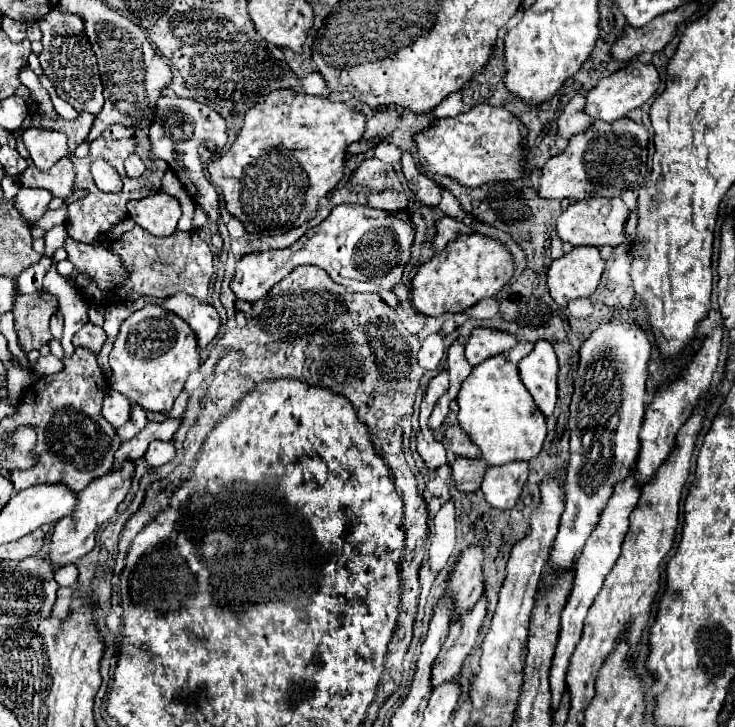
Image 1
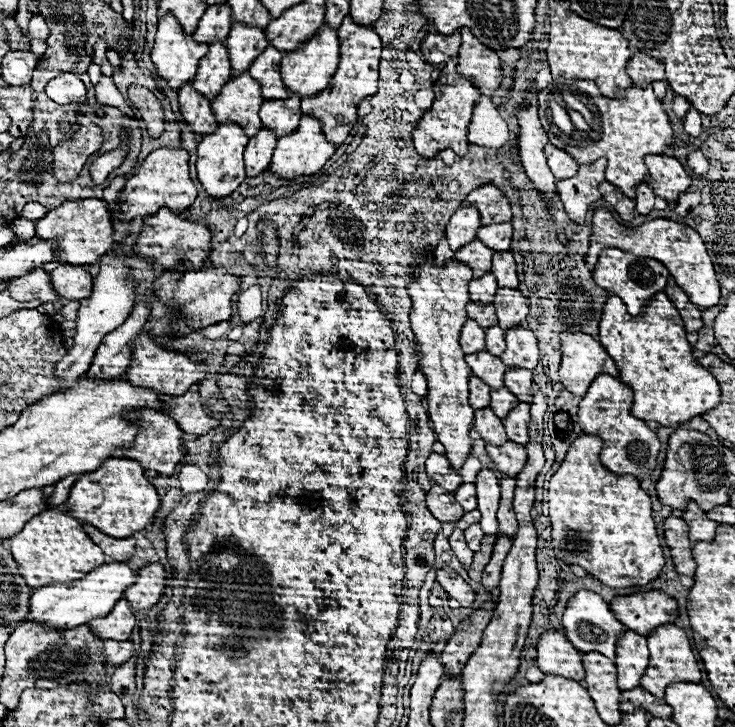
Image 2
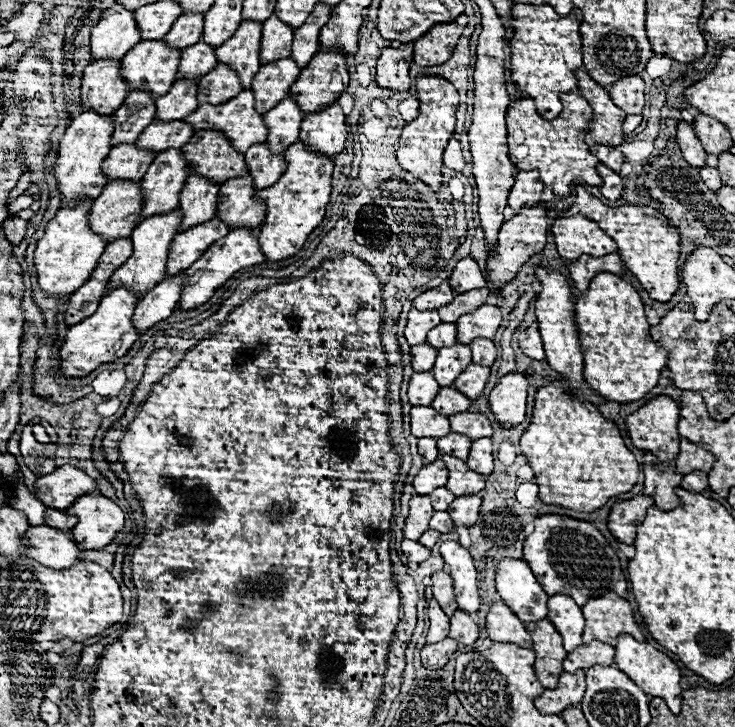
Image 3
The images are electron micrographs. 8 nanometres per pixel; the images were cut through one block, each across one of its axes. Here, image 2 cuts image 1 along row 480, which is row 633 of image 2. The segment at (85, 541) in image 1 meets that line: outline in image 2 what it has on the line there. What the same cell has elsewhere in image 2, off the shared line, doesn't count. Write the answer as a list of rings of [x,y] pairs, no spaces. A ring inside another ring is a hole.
[[[124,598],[118,600],[108,616],[90,622],[90,630],[98,638],[128,640],[134,630],[134,614],[130,610],[130,604]]]

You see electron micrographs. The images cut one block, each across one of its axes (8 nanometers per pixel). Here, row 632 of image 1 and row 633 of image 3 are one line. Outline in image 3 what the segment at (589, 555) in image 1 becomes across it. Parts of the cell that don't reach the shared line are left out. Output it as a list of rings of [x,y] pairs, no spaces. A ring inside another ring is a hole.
[[[554,594],[548,598],[548,620],[562,634],[566,652],[572,652],[572,648],[582,644],[580,636],[584,628],[584,616],[580,606],[576,606],[570,596]]]

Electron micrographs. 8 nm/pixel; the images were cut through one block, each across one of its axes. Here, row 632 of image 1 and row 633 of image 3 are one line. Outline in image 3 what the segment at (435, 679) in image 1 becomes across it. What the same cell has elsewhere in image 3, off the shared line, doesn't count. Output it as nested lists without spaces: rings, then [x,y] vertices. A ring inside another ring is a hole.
[[[458,610],[450,618],[450,638],[454,638],[458,644],[470,646],[478,640],[478,624],[470,618],[470,614]]]

